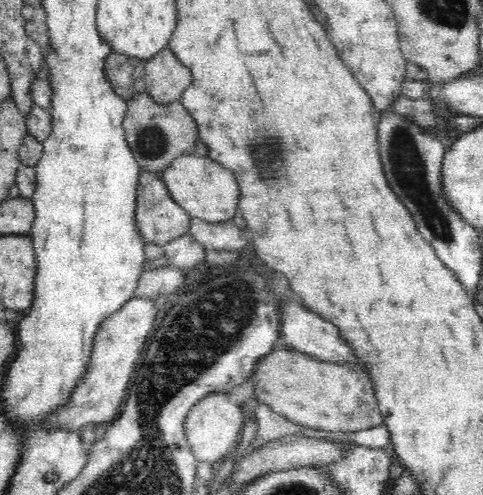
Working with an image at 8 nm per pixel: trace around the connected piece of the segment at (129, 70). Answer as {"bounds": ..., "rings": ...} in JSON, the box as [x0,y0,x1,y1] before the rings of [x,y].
{"bounds":[105,48,192,106],"rings":[[[170,48],[160,50],[150,60],[138,60],[125,54],[112,51],[105,60],[105,77],[112,85],[114,92],[128,101],[136,94],[145,92],[149,94],[160,106],[172,104],[181,100],[184,90],[192,84],[191,70],[186,68],[171,51]]]}

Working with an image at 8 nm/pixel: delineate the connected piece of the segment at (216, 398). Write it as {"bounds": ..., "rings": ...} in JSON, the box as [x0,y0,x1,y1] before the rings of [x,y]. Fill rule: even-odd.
{"bounds":[185,393,244,462],"rings":[[[215,393],[194,404],[185,423],[186,439],[198,462],[218,462],[237,450],[243,432],[244,416],[238,405],[230,402],[228,394]]]}

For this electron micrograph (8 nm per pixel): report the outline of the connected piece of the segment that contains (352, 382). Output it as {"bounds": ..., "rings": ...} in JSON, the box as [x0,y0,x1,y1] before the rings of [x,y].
{"bounds":[253,348,384,432],"rings":[[[281,348],[262,356],[253,370],[254,391],[258,403],[266,404],[276,414],[295,424],[327,432],[360,432],[384,425],[380,403],[371,377],[362,366],[352,363],[330,363],[318,361],[310,355]]]}

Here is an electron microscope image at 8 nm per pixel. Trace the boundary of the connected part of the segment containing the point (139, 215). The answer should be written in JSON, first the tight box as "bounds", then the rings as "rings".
{"bounds":[135,168,191,247],"rings":[[[141,168],[135,221],[145,244],[158,244],[163,247],[167,242],[188,233],[190,218],[191,216],[170,196],[163,179],[156,177],[154,172]]]}

